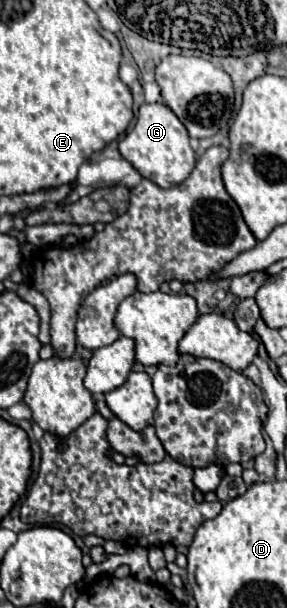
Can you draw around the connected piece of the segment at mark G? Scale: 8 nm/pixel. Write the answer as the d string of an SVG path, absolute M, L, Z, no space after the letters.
M144 103L138 111L138 119L132 131L128 131L120 143L118 149L124 159L128 159L136 171L154 181L160 187L170 187L182 183L196 165L196 155L190 147L190 137L182 121L172 113L172 109L164 103Z

